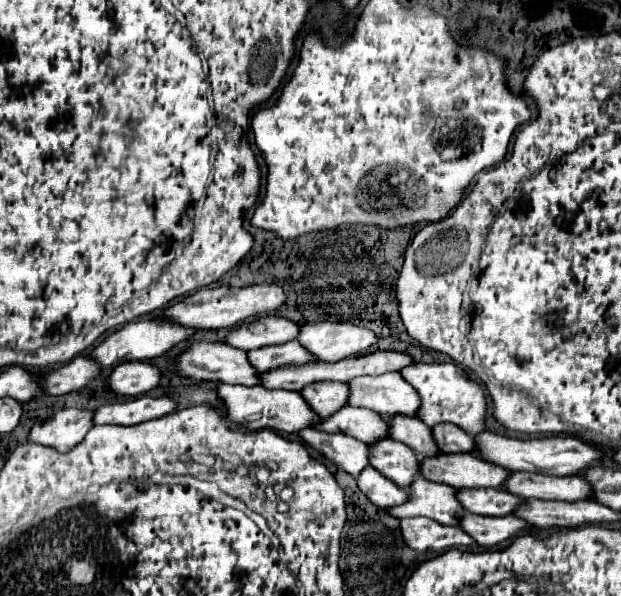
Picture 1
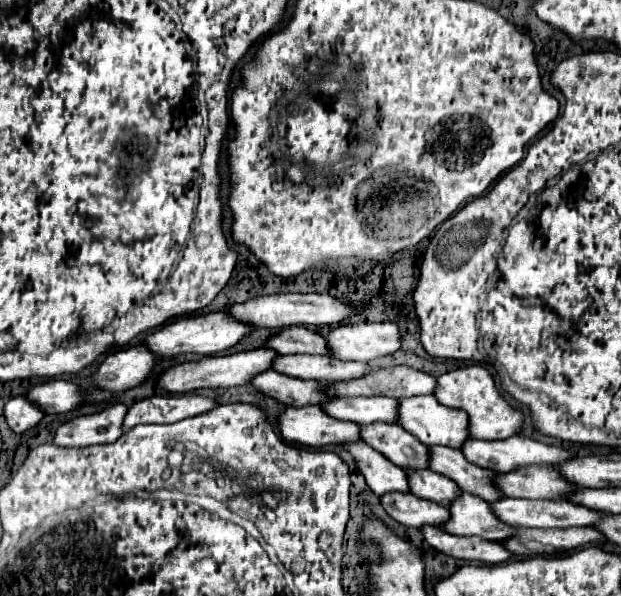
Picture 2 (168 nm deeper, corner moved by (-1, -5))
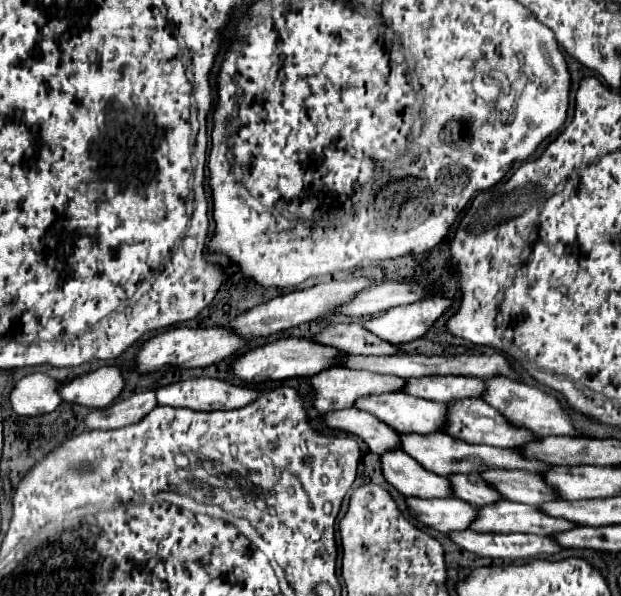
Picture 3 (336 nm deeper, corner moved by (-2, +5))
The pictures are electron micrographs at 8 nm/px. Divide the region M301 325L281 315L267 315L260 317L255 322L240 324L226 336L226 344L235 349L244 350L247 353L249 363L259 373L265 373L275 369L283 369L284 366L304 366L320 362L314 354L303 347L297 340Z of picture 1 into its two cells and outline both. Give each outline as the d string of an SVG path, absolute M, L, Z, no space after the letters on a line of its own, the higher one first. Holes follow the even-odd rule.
M267 315L255 322L240 324L226 336L226 344L235 349L251 350L285 344L299 337L301 325L281 315Z
M297 339L292 342L286 342L285 344L265 346L246 353L249 363L259 373L283 369L284 366L304 366L320 362Z

